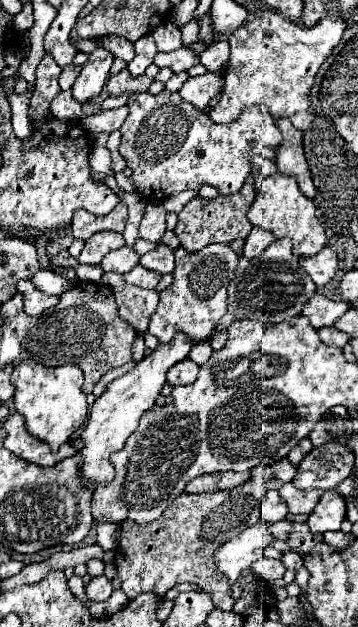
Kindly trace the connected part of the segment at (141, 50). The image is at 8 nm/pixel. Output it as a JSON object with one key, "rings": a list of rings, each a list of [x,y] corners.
{"rings":[[[147,33],[147,35],[143,35],[143,39],[135,41],[133,47],[135,47],[135,57],[133,57],[133,61],[127,65],[127,69],[129,69],[129,73],[131,73],[133,77],[139,77],[139,75],[143,75],[145,69],[153,63],[153,57],[155,57],[155,53],[157,53],[157,47],[155,47],[155,41],[153,41],[151,33]]]}

